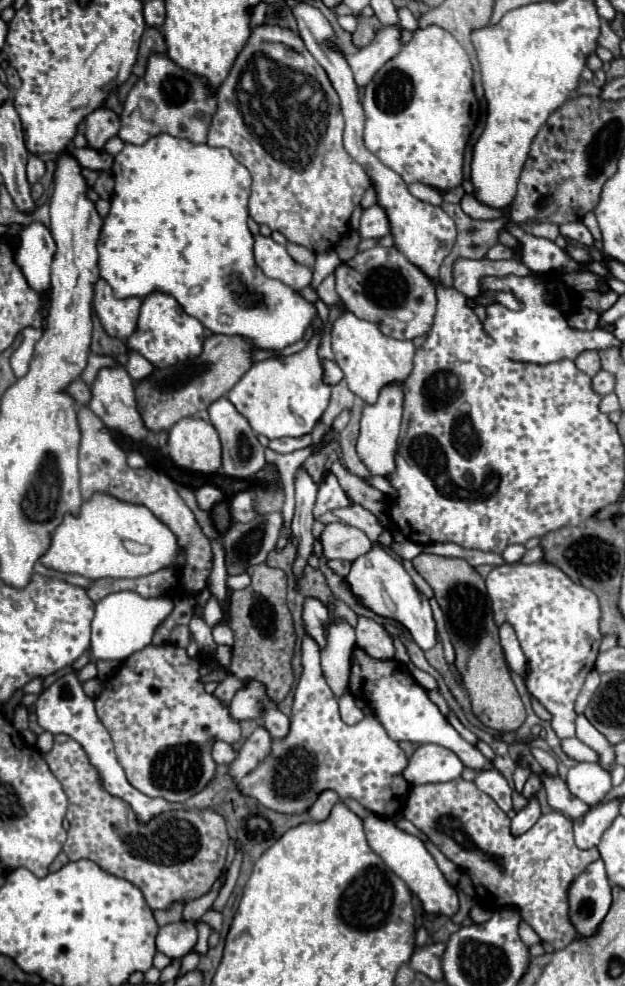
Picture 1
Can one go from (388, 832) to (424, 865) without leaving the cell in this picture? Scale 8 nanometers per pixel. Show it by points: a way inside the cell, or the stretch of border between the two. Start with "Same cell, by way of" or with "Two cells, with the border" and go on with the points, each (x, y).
Same cell, by way of (399, 851)

